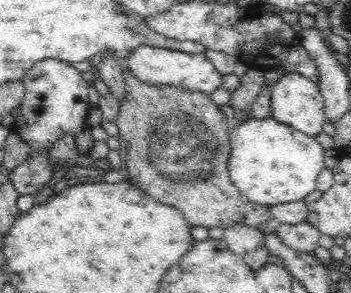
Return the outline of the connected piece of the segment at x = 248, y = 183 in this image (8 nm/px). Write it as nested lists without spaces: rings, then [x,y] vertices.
[[[248,117],[240,125],[230,127],[228,141],[230,146],[230,157],[228,157],[227,163],[229,178],[246,202],[270,207],[301,200],[308,201],[314,197],[314,190],[317,189],[316,178],[325,169],[324,162],[322,162],[325,150],[315,137],[308,137],[297,129],[284,125],[271,117],[264,119]]]

